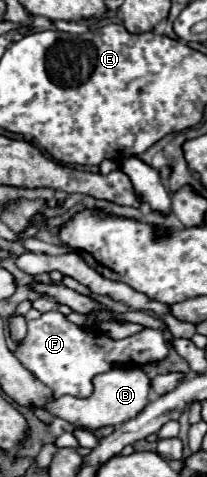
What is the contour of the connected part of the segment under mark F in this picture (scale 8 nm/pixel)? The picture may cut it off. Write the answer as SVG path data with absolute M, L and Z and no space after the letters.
M51 310L41 314L37 320L27 324L27 338L17 346L17 360L45 386L49 386L55 396L77 396L87 398L93 392L91 378L95 374L107 372L115 366L141 366L151 360L165 360L169 354L169 344L165 334L155 328L143 328L141 332L123 338L109 340L97 330L79 328L69 322L61 312Z

